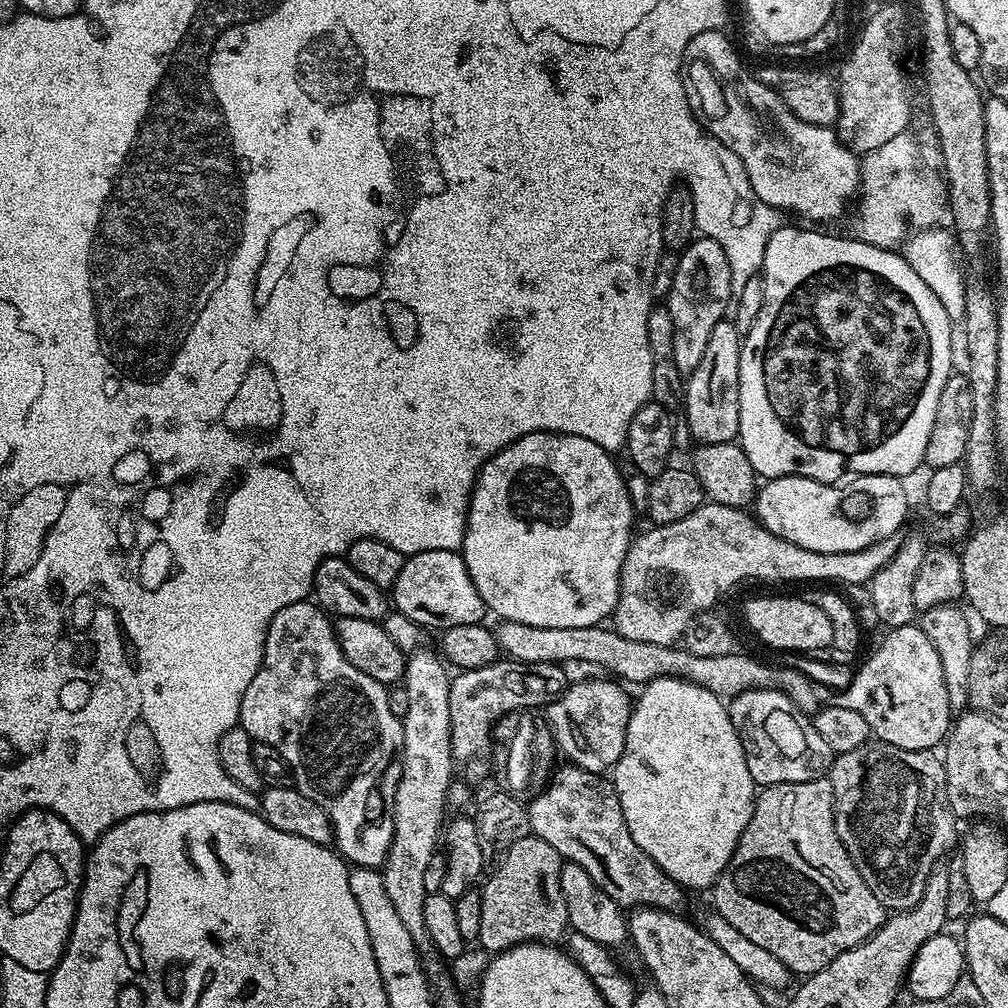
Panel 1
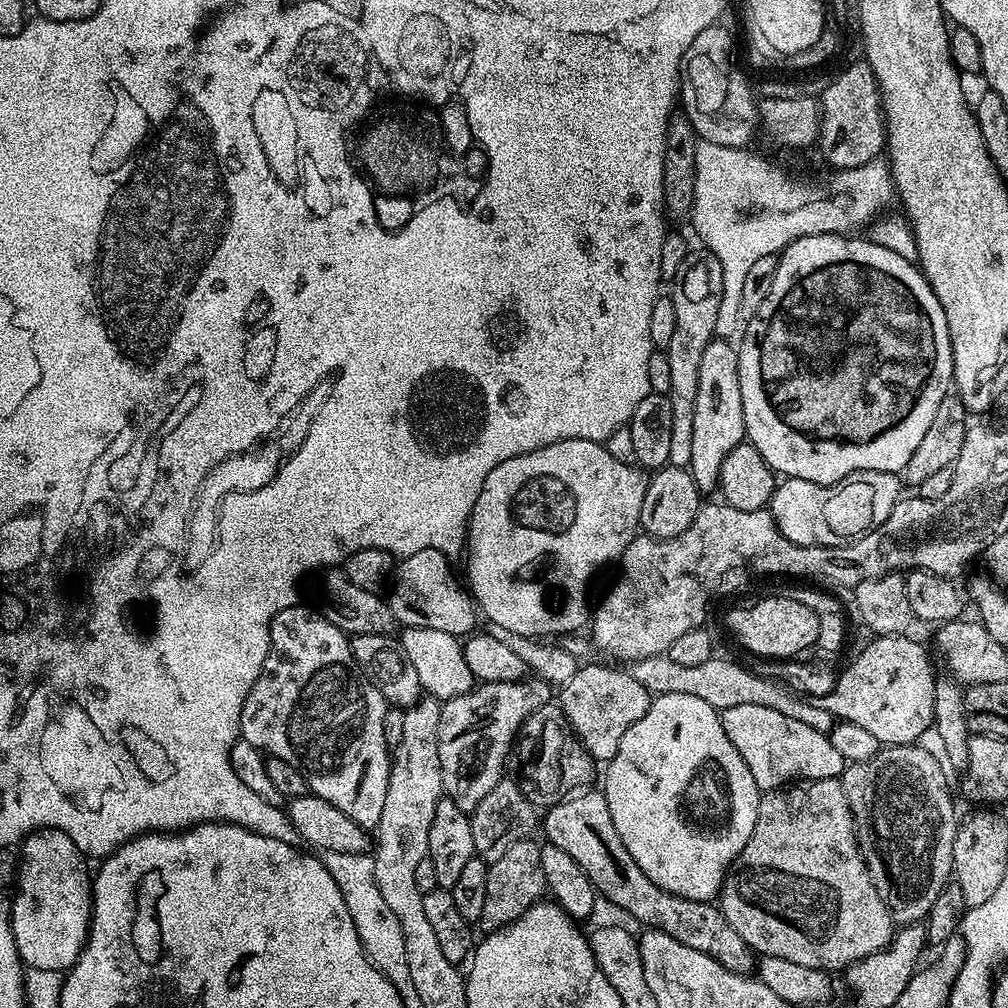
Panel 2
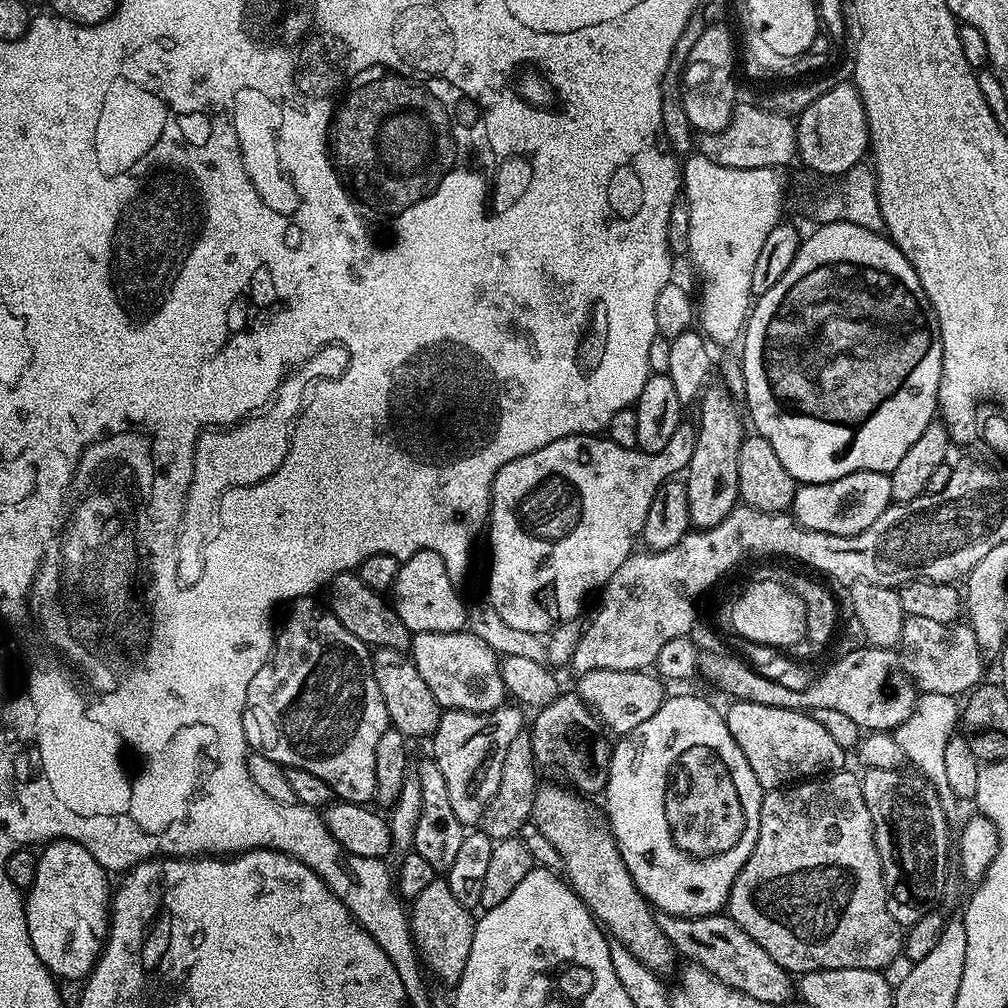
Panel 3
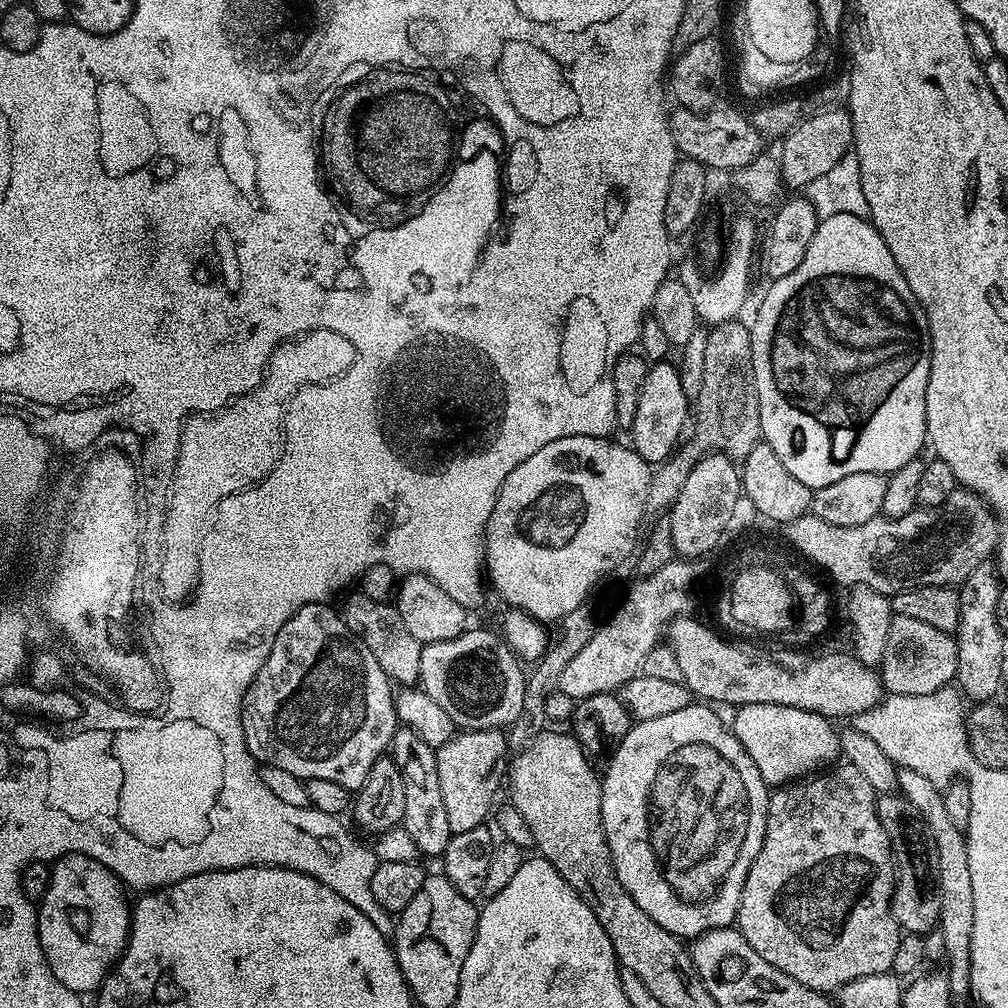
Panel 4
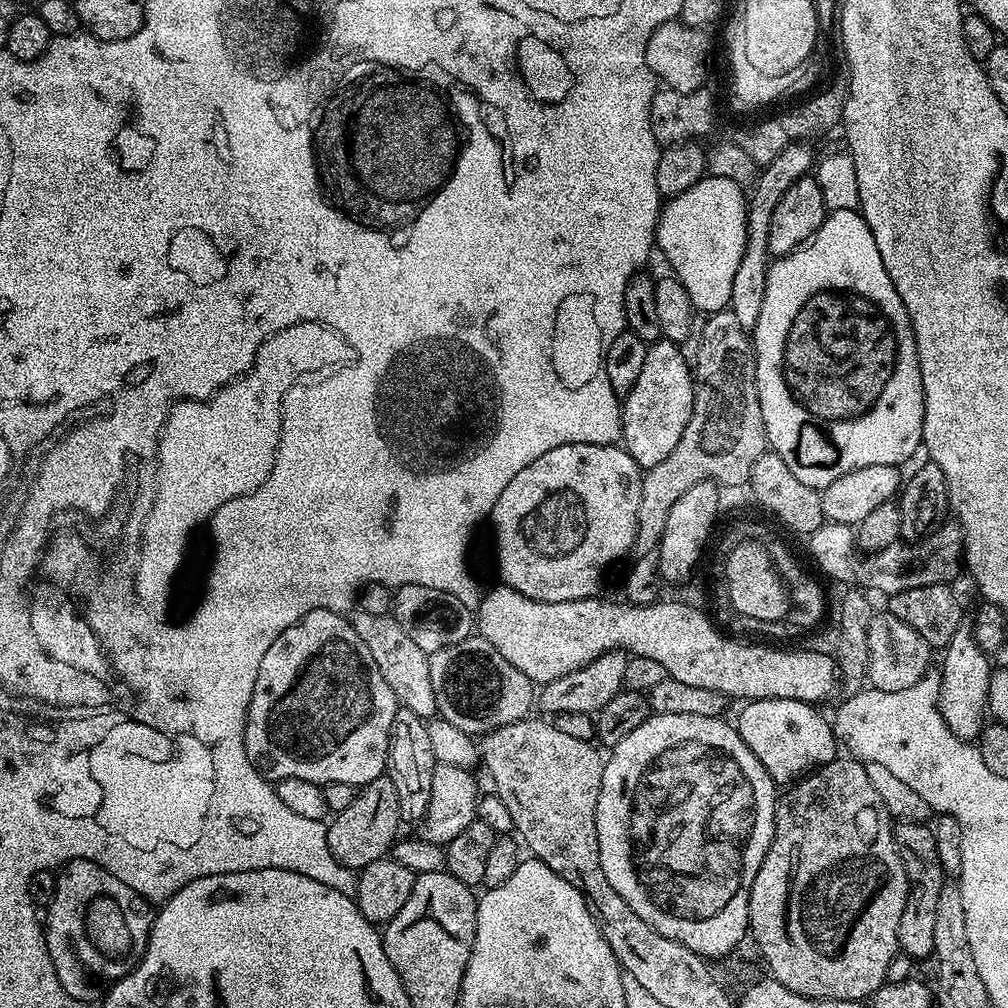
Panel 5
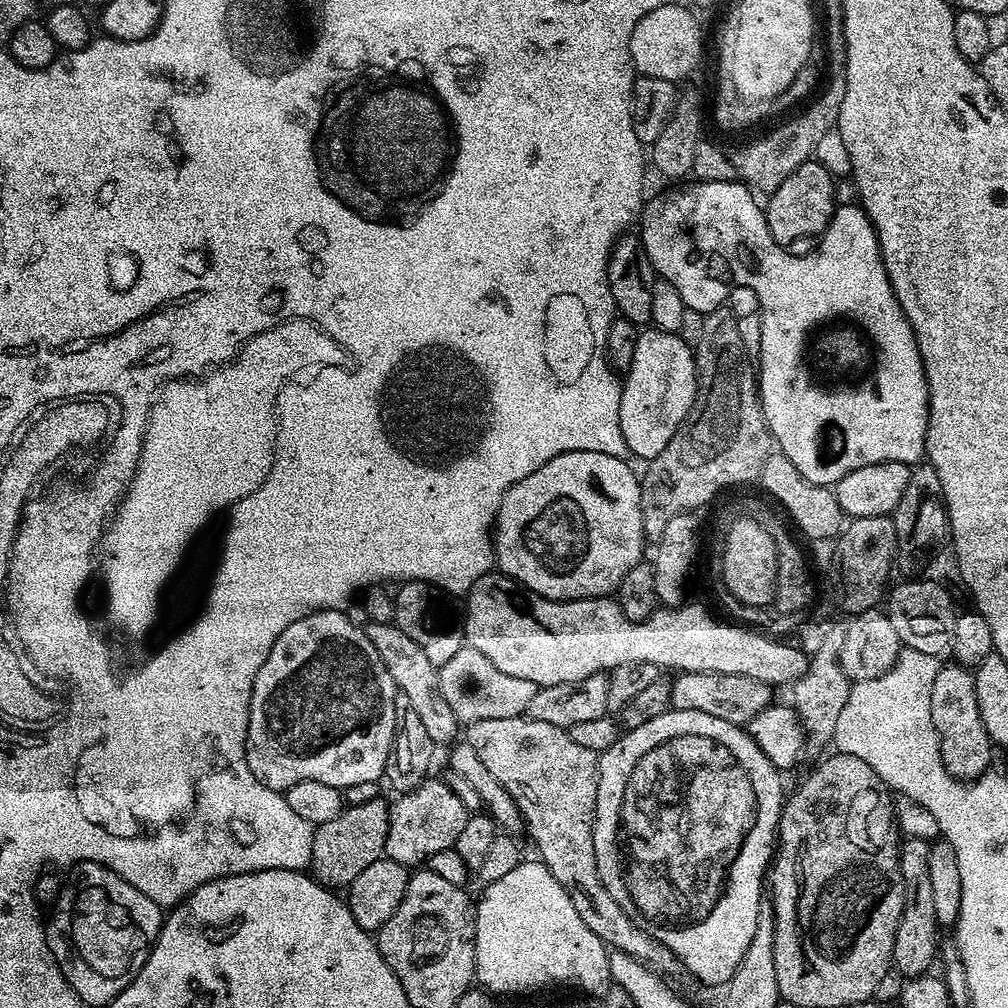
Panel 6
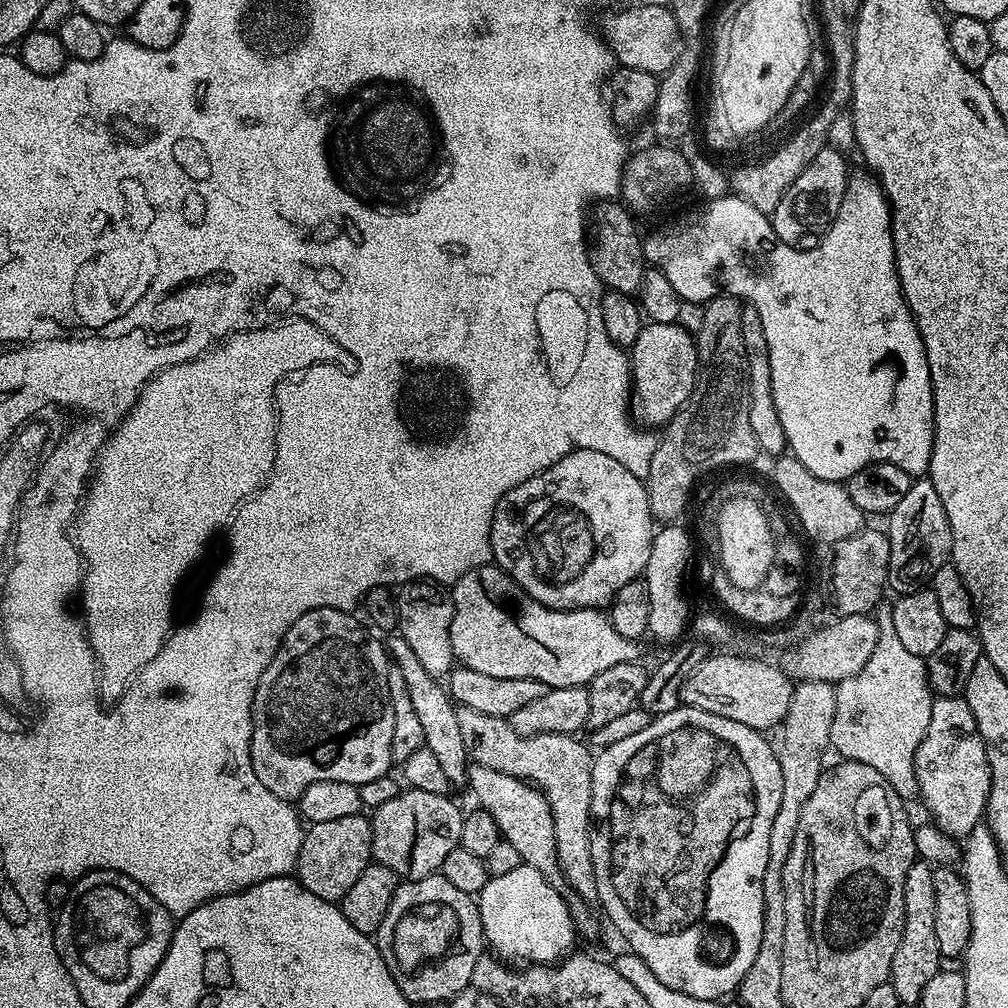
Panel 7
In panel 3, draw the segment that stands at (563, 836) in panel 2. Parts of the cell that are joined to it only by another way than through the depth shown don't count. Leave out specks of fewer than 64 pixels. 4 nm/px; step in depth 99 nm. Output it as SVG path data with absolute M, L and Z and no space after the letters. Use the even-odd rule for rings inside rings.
M660 914L657 915L656 921L662 934L666 934L666 938L672 943L672 947L683 959L685 956L685 961L700 965L726 986L736 988L742 994L758 999L759 1002L776 1003L779 1006L787 1005L793 999L793 977L785 968L778 966L778 962L774 962L774 958L770 958L770 954L766 954L766 950L762 950L762 946L758 946L758 942L754 942L750 934L746 934L746 930L738 927L731 916L727 914L715 916Z

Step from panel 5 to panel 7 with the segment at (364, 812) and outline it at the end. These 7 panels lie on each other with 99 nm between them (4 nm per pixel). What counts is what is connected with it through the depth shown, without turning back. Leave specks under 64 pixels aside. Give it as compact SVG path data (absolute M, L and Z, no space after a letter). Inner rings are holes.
M363 813L311 824L305 829L302 846L299 847L294 869L296 878L318 898L337 903L344 898L365 866L371 863L372 844L371 819Z

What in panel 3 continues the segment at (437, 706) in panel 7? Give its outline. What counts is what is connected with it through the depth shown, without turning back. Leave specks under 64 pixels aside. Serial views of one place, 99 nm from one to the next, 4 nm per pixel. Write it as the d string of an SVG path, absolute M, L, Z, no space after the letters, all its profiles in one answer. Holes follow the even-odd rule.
M355 571L340 572L332 577L327 592L327 607L338 618L338 622L342 622L342 626L346 626L346 630L350 630L350 634L357 636L362 643L373 649L393 648L399 652L411 649L413 632L404 625L402 618L398 618L391 603L381 593L370 590L370 586L366 586L366 582L362 582Z

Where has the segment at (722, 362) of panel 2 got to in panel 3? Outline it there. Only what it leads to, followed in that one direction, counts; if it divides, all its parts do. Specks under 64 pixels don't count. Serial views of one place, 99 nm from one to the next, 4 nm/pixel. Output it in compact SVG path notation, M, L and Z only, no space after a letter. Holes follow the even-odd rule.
M709 383L703 389L700 400L700 420L696 433L694 458L686 469L686 483L690 498L690 518L697 529L713 528L737 507L740 500L738 486L738 450L746 435L740 412L735 408L733 397L719 383Z

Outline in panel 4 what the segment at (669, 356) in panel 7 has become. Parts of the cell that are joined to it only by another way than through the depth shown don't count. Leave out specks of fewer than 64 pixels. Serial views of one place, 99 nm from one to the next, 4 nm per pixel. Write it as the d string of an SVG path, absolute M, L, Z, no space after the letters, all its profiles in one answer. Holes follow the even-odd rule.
M672 362L653 363L647 369L641 393L638 394L637 413L630 431L631 447L636 449L645 464L659 466L677 451L681 443L680 431L687 420L689 423L690 396L684 393L684 380L679 370Z

